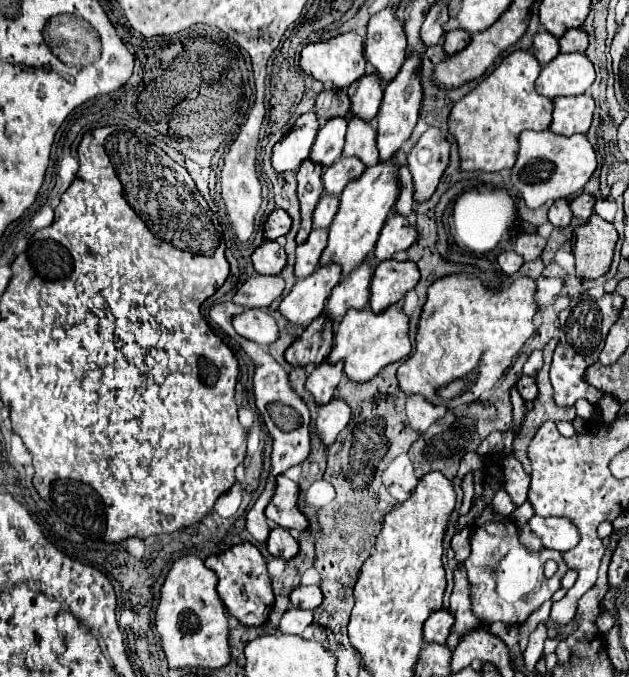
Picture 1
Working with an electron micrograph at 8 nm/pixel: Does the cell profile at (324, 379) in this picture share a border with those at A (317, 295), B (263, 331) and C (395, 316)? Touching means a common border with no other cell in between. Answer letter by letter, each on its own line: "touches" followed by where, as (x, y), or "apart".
A: apart
B: apart
C: touches (336, 362)

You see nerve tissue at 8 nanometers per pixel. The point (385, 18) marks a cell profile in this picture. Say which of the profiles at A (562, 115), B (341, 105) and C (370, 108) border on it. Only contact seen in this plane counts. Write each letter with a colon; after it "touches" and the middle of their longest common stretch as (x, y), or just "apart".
A: apart
B: apart
C: touches (376, 73)

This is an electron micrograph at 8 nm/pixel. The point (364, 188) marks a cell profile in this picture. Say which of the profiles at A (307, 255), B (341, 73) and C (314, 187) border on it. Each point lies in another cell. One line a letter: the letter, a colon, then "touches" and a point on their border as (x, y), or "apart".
A: touches (325, 247)
B: apart
C: apart

